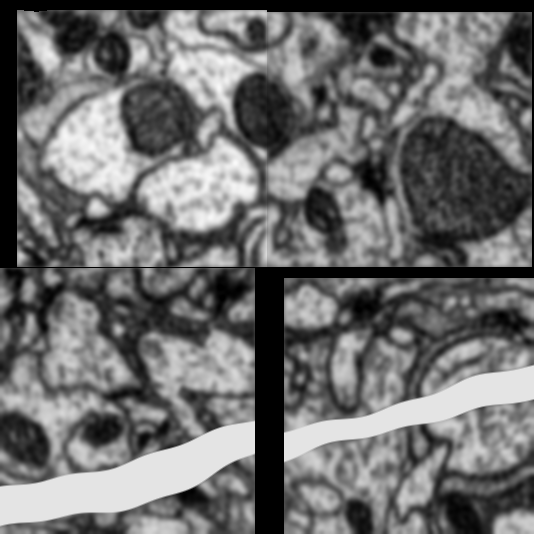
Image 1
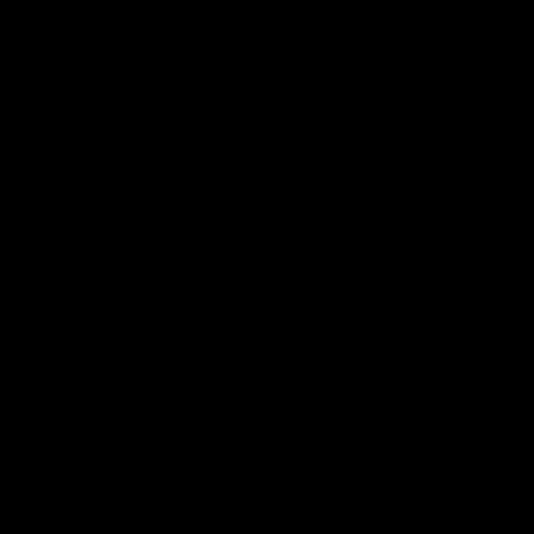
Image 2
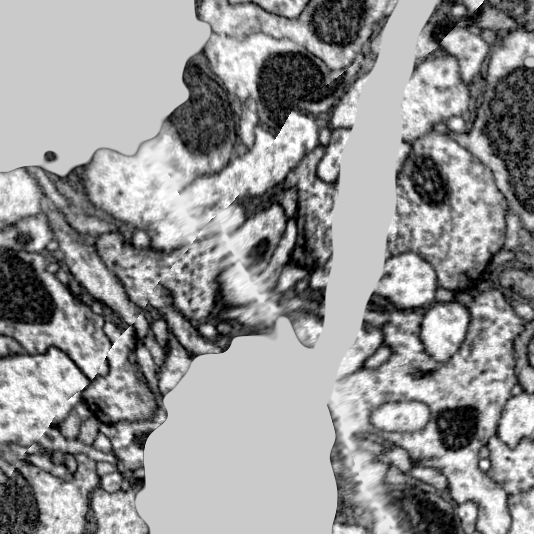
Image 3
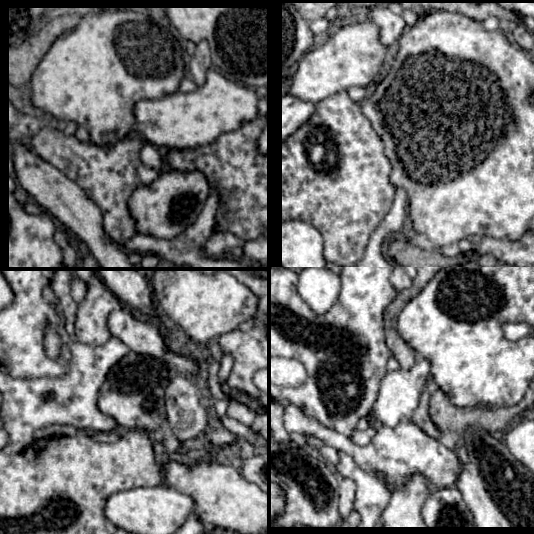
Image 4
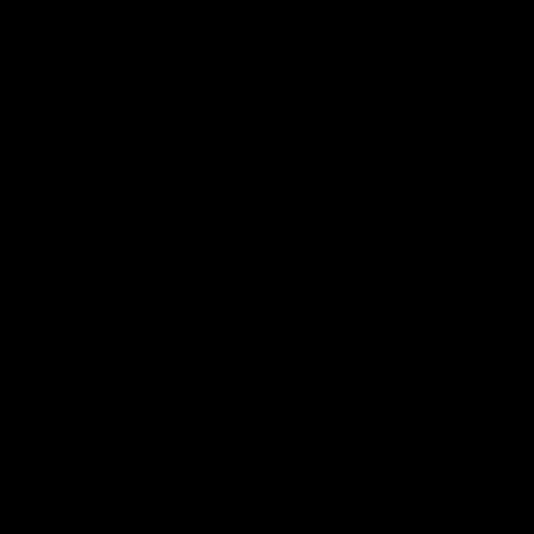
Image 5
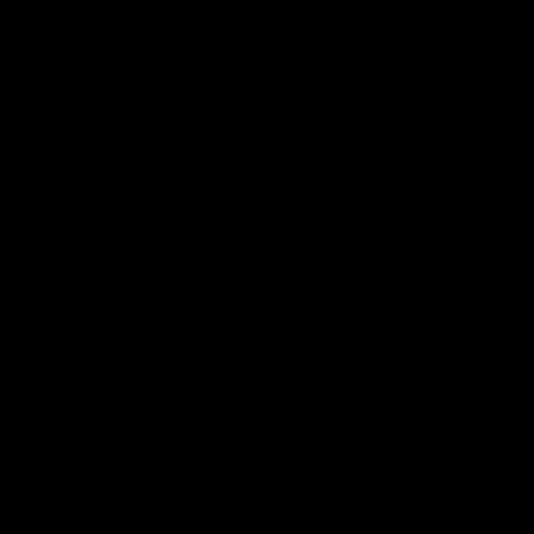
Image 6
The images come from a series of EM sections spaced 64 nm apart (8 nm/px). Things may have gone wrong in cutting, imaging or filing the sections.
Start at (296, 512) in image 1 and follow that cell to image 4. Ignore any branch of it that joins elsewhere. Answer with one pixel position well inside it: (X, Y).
(295, 420)

